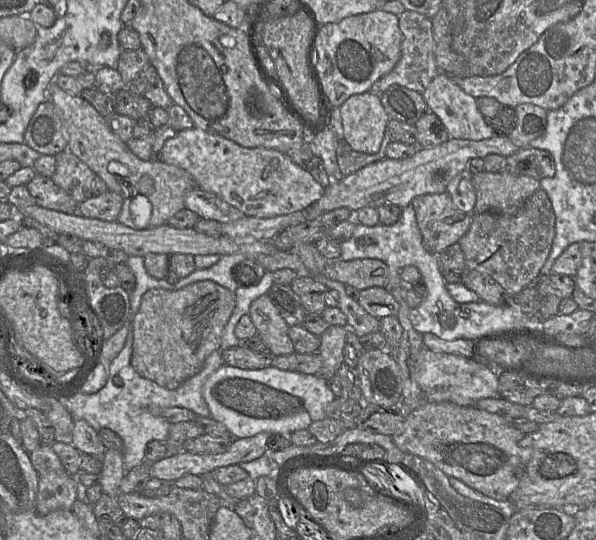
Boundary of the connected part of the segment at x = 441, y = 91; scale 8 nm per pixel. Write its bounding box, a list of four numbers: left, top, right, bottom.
[422,73,495,141]

